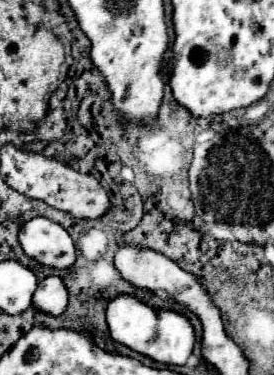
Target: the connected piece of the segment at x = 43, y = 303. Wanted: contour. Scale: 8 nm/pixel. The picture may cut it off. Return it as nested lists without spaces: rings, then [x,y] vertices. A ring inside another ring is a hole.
[[[57,275],[45,277],[33,295],[33,305],[47,315],[61,315],[67,307],[67,301],[69,301],[67,287],[63,279]]]

